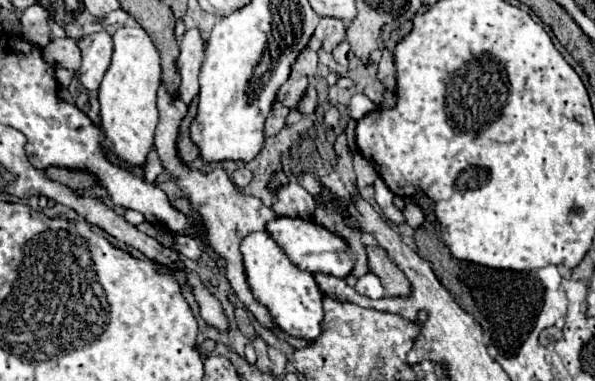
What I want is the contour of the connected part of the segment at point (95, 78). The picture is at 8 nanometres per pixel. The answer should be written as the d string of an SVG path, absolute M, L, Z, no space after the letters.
M101 31L87 35L79 41L81 53L83 53L83 65L79 69L79 81L85 89L97 91L103 75L107 73L107 67L111 65L113 55L113 43L111 33Z

